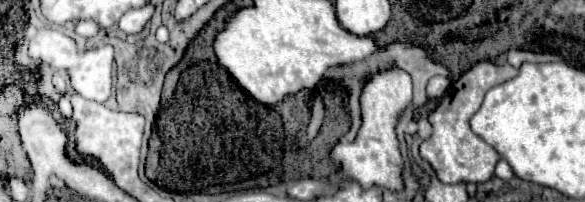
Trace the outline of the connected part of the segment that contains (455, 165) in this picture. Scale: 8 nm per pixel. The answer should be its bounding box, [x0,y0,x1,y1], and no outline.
[420,62,516,184]

